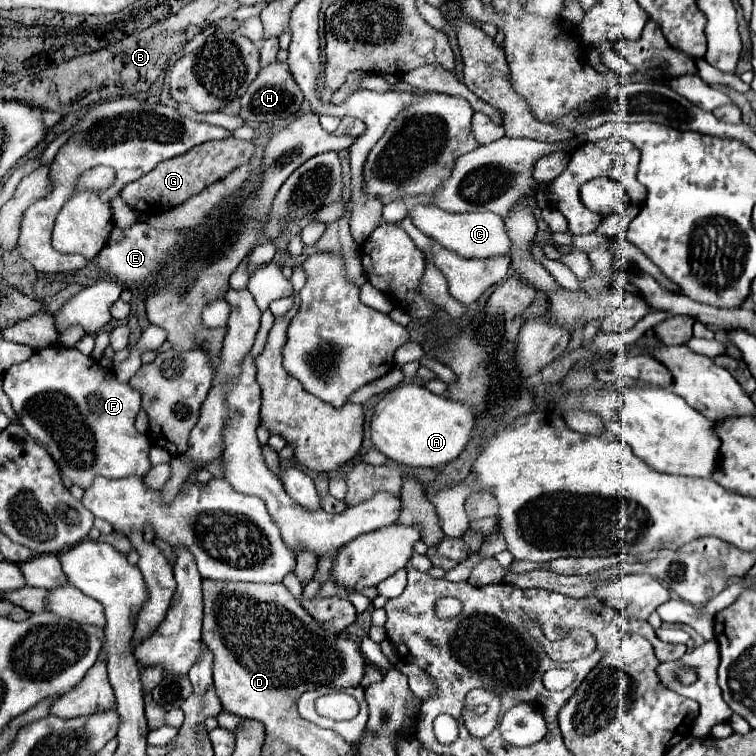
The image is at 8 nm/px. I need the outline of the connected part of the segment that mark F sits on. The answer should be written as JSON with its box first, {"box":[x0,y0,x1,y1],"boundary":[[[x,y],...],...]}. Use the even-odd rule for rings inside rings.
{"box":[2,347,150,489],"boundary":[[[46,347],[30,359],[12,365],[2,379],[4,393],[10,397],[20,425],[48,449],[74,485],[86,489],[96,475],[120,479],[128,475],[144,477],[148,473],[150,443],[134,427],[140,411],[140,393],[126,383],[118,383],[114,373],[100,371],[88,355],[68,347]]]}

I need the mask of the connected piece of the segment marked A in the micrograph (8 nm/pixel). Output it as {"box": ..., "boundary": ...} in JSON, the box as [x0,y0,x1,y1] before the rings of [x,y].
{"box":[370,383,474,469],"boundary":[[[404,383],[388,391],[374,407],[370,421],[370,437],[380,453],[408,467],[430,469],[438,469],[454,461],[470,441],[472,429],[474,417],[468,405],[450,401],[442,395],[434,395],[416,383]]]}

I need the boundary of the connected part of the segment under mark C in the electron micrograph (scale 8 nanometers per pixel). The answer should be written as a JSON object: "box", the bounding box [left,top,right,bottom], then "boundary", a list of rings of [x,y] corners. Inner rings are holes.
{"box":[408,205,510,257],"boundary":[[[414,205],[408,211],[412,223],[442,247],[458,253],[460,257],[492,257],[506,255],[510,251],[510,239],[504,229],[504,221],[494,213],[450,213],[436,205]]]}

